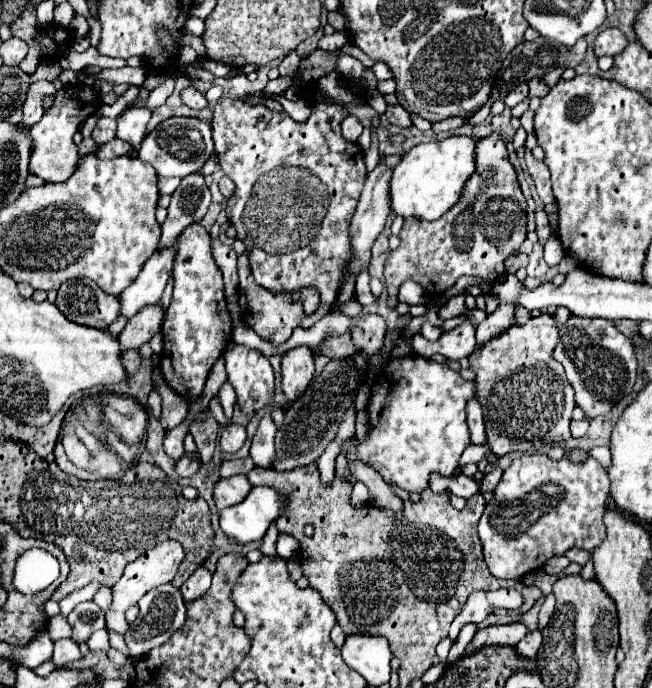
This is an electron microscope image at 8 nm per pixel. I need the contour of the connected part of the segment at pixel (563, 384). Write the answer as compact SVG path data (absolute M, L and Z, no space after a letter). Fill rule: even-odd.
M542 314L538 316L538 326L534 322L510 326L470 354L470 370L476 374L476 398L484 410L486 444L496 456L570 440L570 422L576 400L564 368L552 356L556 342L556 318L552 314Z

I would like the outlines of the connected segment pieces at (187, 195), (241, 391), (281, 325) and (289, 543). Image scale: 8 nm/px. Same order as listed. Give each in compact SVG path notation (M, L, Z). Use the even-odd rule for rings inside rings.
M192 174L180 182L168 206L168 218L162 224L160 248L170 246L176 236L194 222L200 222L210 206L210 190L202 174Z
M230 346L224 362L242 412L254 414L274 402L274 370L262 352L248 346Z
M242 254L238 256L238 274L240 274L240 308L242 308L242 320L246 326L250 326L260 338L266 342L280 346L286 338L292 336L292 330L298 326L298 322L304 318L304 314L310 314L318 306L318 294L314 290L302 290L296 294L272 294L264 290L262 286L256 284L252 278L250 266L248 266L248 256Z
M280 534L278 542L276 542L276 554L282 558L292 558L298 552L298 540L294 536L288 534Z

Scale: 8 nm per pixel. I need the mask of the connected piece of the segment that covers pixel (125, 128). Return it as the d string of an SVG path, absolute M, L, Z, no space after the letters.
M128 108L118 116L118 132L116 136L128 144L132 144L132 148L138 148L140 142L146 136L146 126L150 122L152 112L148 108Z

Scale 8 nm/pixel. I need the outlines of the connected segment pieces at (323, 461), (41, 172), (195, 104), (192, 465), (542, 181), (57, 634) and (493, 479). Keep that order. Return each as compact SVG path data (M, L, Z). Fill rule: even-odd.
M336 440L326 448L326 452L318 458L318 468L322 474L322 480L328 484L334 478L334 460L336 460Z
M74 86L74 88L62 88L54 94L54 102L52 106L46 110L46 114L42 116L42 120L36 126L30 128L22 128L18 126L18 130L24 130L24 134L28 134L28 138L32 138L32 158L30 158L30 172L40 176L46 182L64 182L72 176L76 162L78 162L78 146L72 142L72 136L80 130L82 122L96 114L96 110L100 108L100 98L96 94L96 90L92 86Z
M188 86L188 88L184 88L184 90L180 92L180 96L182 96L182 102L184 102L186 106L194 108L194 110L202 110L202 108L208 106L204 94L200 94L200 90L198 90L196 86Z
M182 456L182 458L176 462L176 466L174 466L174 470L176 470L176 474L178 474L180 478L192 476L198 468L200 468L200 462L198 462L196 458L190 458L190 456Z
M524 146L524 158L526 166L528 166L528 172L536 184L536 190L538 190L538 196L544 204L552 204L554 202L554 194L552 194L552 188L550 188L550 172L548 172L548 166L544 162L538 162L532 158L532 153Z
M54 616L54 618L50 618L48 620L48 634L50 634L50 638L52 640L60 640L60 638L70 638L70 626L68 626L68 622L66 622L66 618L64 616Z
M494 468L492 472L488 472L488 474L484 476L484 480L482 480L482 490L494 490L496 484L500 482L500 478L502 478L502 470L500 470L500 468Z

